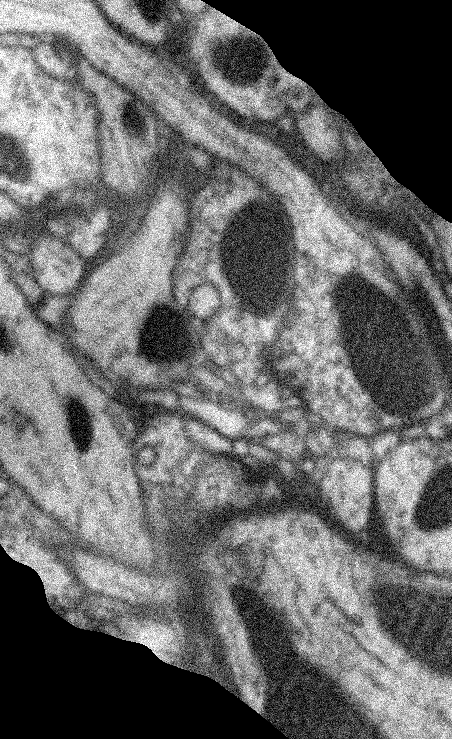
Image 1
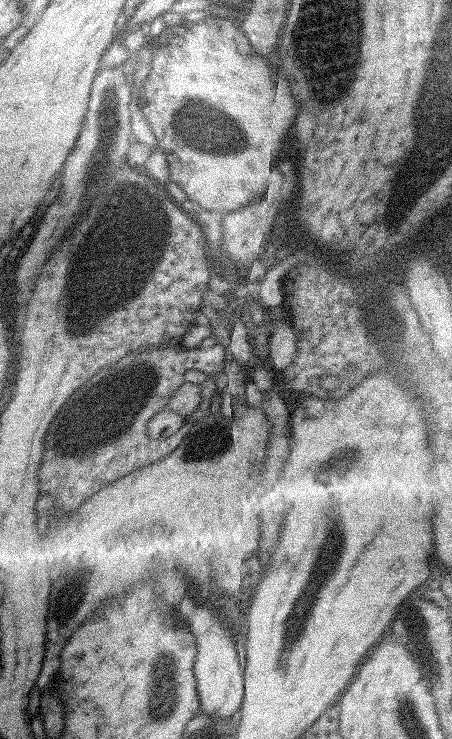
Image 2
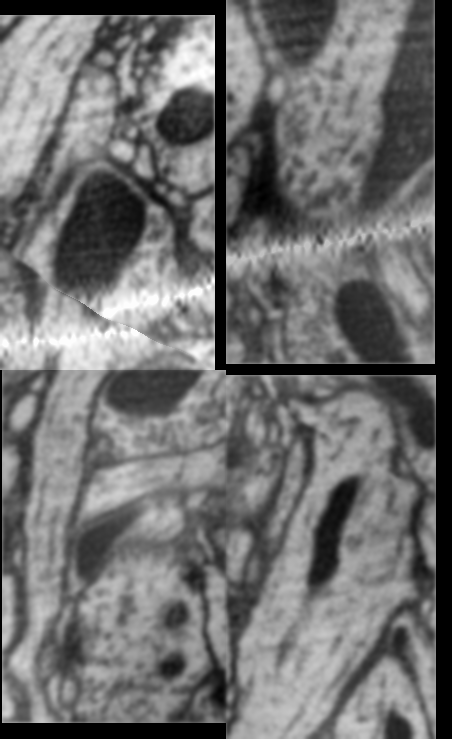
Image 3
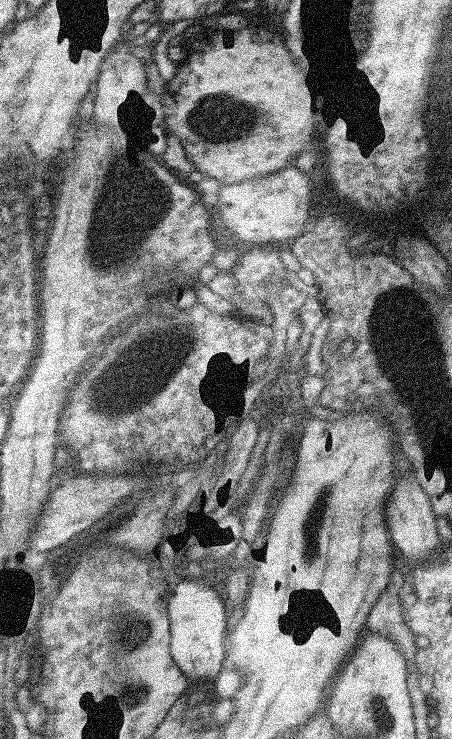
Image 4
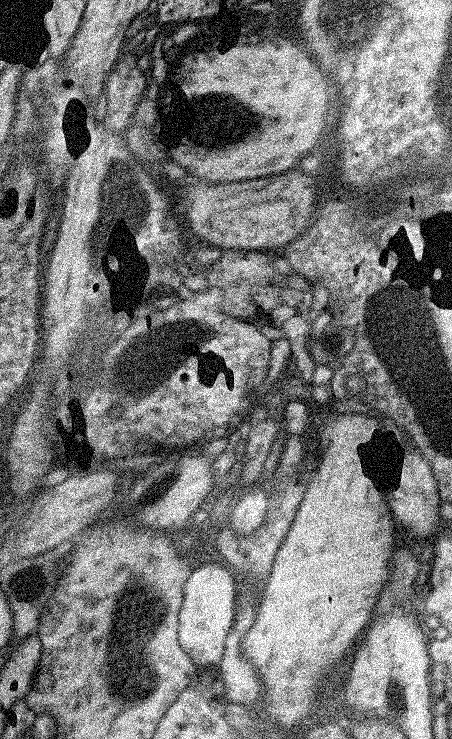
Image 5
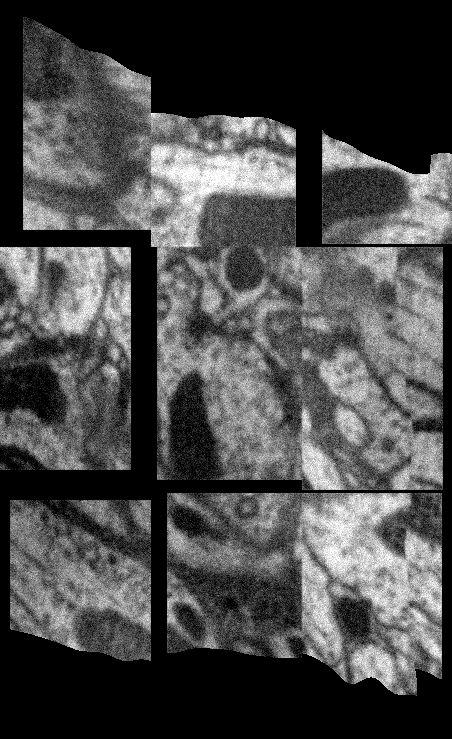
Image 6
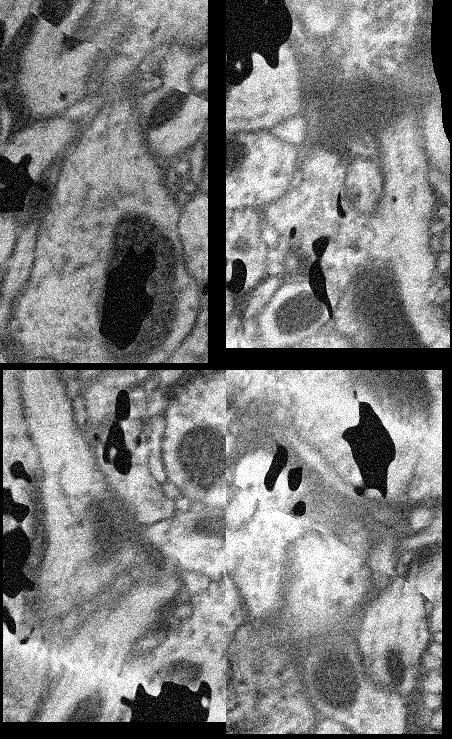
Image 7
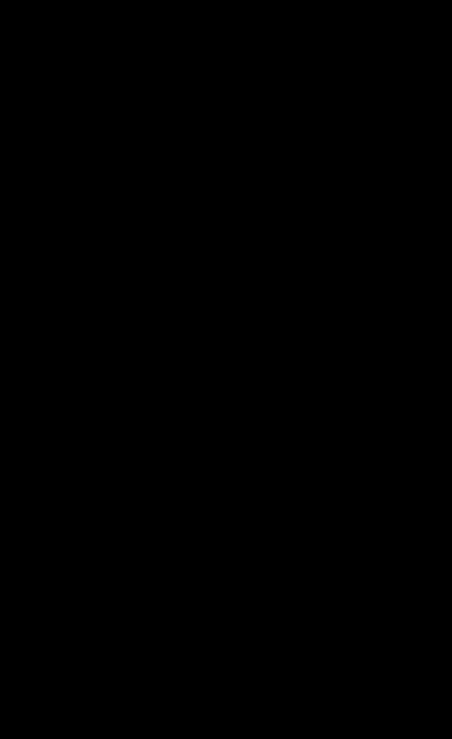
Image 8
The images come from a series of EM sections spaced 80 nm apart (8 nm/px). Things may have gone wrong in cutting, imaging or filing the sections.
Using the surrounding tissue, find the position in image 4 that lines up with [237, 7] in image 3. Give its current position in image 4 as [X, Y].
[275, 40]

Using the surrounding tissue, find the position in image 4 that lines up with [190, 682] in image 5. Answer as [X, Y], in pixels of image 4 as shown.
[184, 689]

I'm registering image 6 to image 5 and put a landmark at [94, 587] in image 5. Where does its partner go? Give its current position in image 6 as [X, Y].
[380, 566]

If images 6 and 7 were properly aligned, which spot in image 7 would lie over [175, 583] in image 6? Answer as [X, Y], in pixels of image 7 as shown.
[22, 15]

